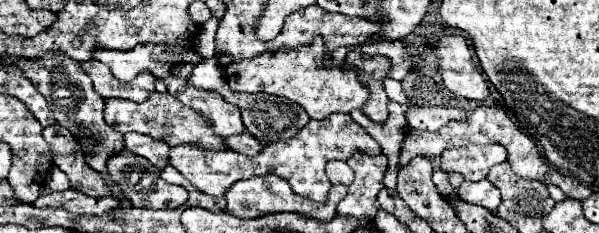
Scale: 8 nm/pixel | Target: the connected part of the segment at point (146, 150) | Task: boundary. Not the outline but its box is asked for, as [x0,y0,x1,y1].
[124,135,170,169]

